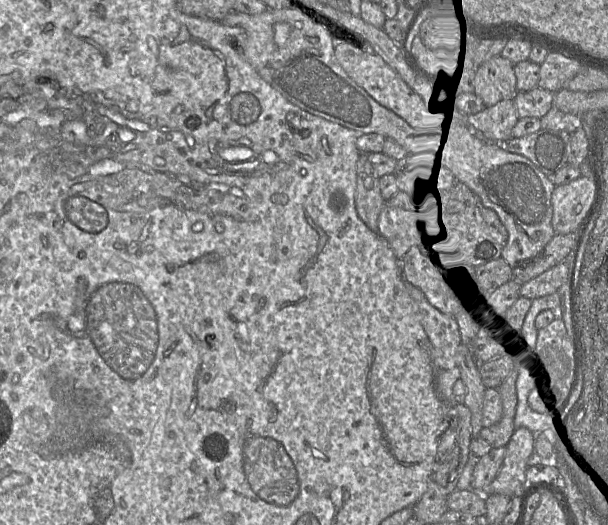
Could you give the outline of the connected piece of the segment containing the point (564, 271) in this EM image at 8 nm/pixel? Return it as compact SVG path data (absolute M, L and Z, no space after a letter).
M572 250L563 261L522 284L519 290L519 296L533 300L558 292L559 288L569 277L571 261L577 254L577 251Z

